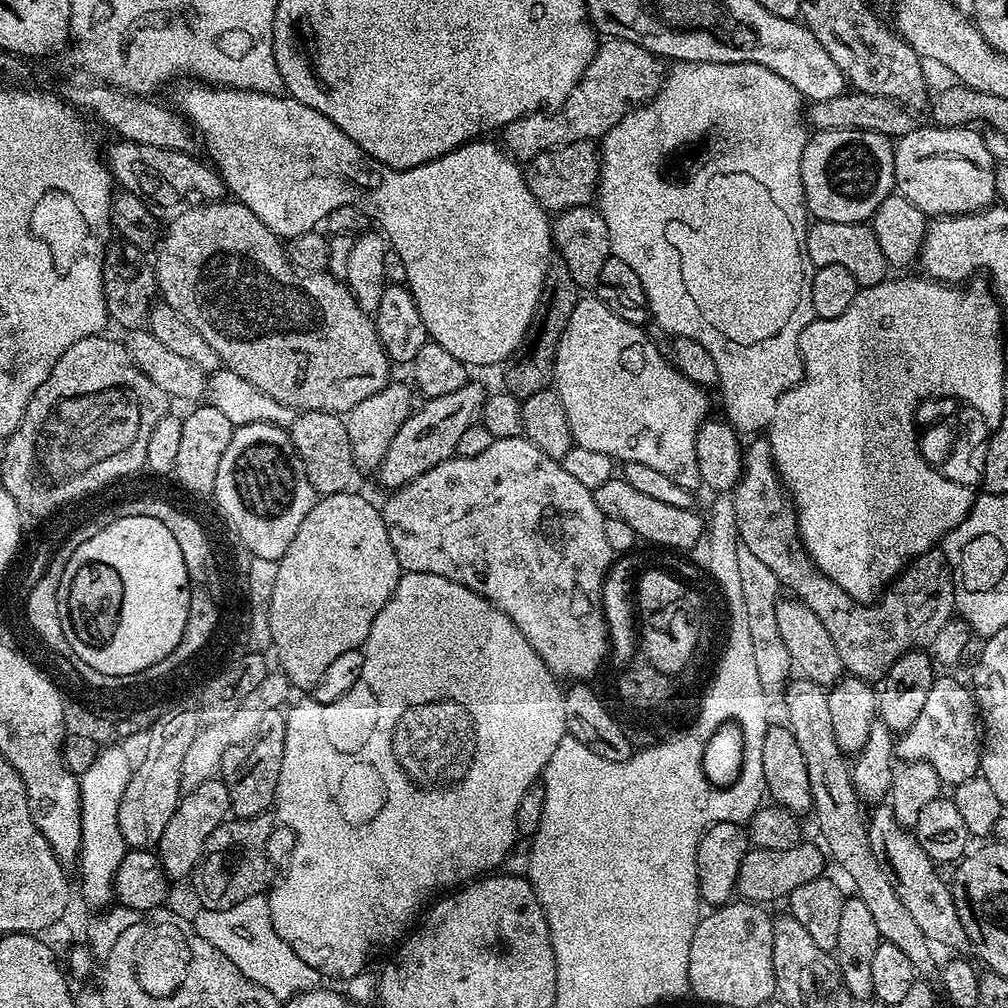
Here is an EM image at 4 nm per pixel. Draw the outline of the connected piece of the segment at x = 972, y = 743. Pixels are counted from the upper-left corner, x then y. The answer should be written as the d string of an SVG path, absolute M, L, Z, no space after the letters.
M937 675L932 681L930 698L926 698L926 706L922 706L914 726L899 733L895 741L897 761L928 760L938 770L940 781L948 786L966 782L966 778L980 772L982 732L978 727L978 705L969 685L964 684L952 676Z

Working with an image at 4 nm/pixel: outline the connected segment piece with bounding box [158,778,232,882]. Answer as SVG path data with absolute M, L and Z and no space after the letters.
M219 778L202 782L202 786L194 786L181 795L170 822L166 822L166 830L158 845L160 865L164 867L169 881L184 880L187 876L189 879L195 873L210 834L214 834L214 830L218 830L218 826L229 819L231 810L230 794L226 794L226 786Z

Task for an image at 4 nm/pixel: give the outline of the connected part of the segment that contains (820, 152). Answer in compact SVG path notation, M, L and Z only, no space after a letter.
M870 130L813 131L804 148L800 167L804 202L808 205L809 213L816 220L825 220L826 222L863 224L871 221L878 206L882 206L882 202L888 196L893 195L896 186L894 178L895 153L893 141L889 137Z

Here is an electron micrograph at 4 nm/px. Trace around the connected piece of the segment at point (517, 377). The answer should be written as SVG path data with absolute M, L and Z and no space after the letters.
M549 263L544 289L532 315L528 335L525 336L520 347L508 357L506 367L503 369L505 370L503 387L512 396L517 396L522 401L530 398L530 394L538 394L538 390L553 387L558 342L566 330L566 322L570 322L570 314L574 314L574 306L581 299L581 289L577 288L574 278L570 278L567 264Z

